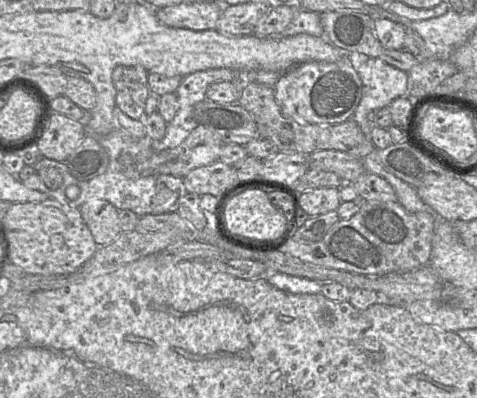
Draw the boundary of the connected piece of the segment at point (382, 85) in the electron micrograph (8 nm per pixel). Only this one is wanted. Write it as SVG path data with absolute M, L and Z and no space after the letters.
M350 52L349 58L354 71L363 78L365 84L361 101L350 119L359 123L363 133L369 136L372 127L367 121L367 114L404 96L408 74L379 58L358 52Z

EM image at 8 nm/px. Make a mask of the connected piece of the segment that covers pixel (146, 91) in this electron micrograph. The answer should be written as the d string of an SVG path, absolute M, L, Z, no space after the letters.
M118 66L112 73L116 89L116 107L130 118L139 119L145 114L150 96L149 73L141 66Z

